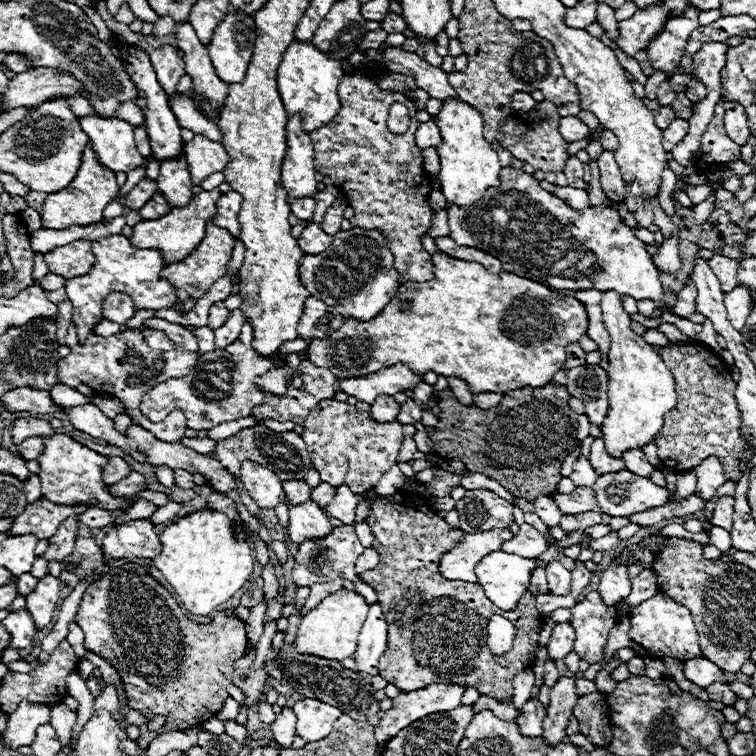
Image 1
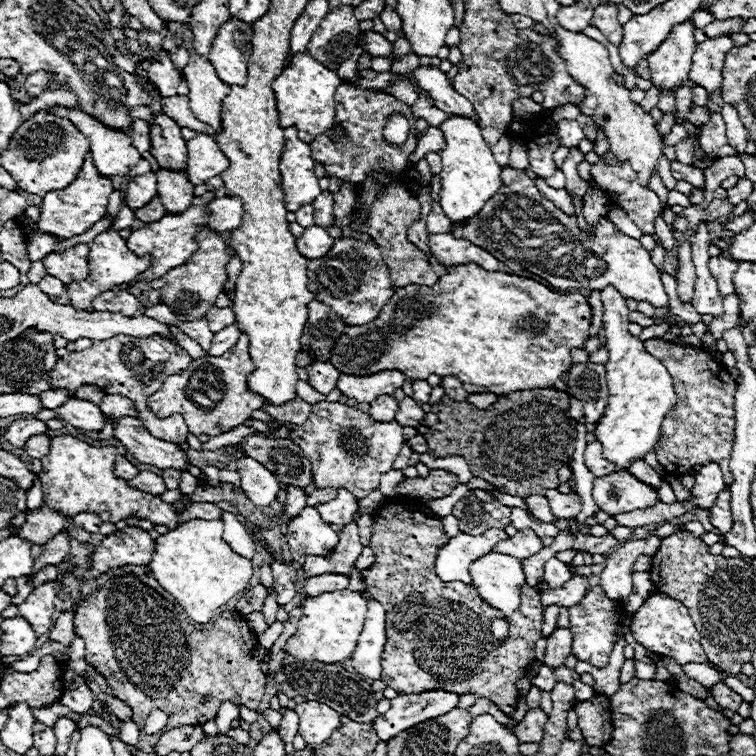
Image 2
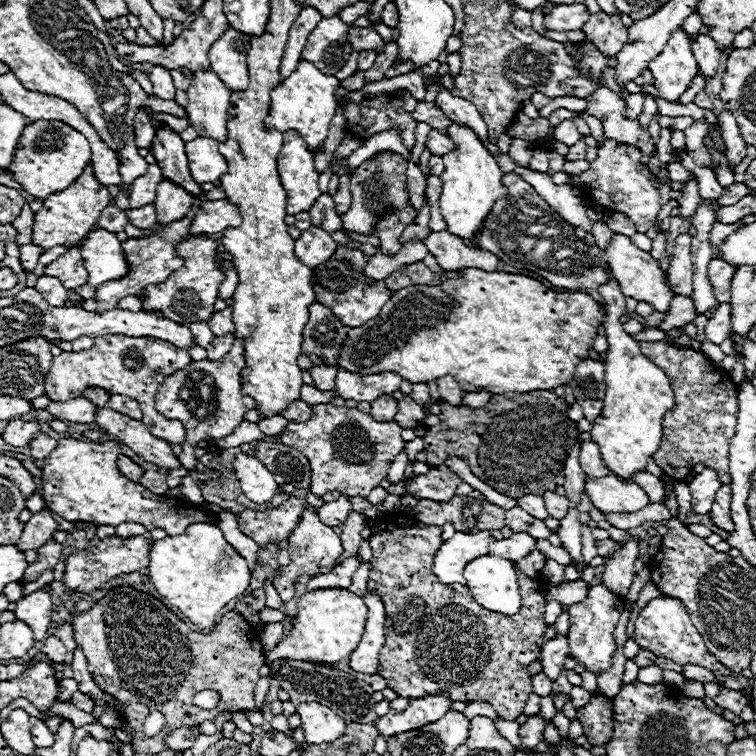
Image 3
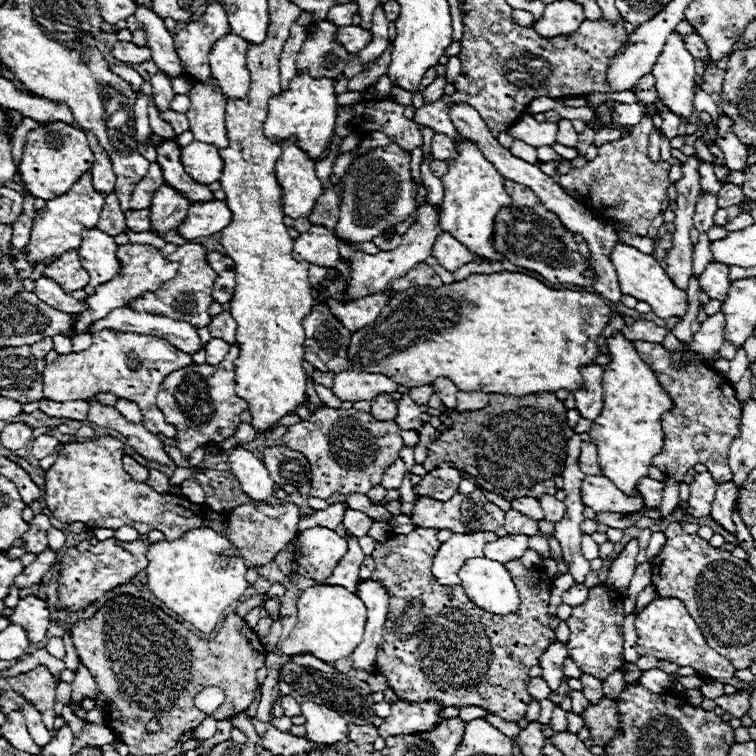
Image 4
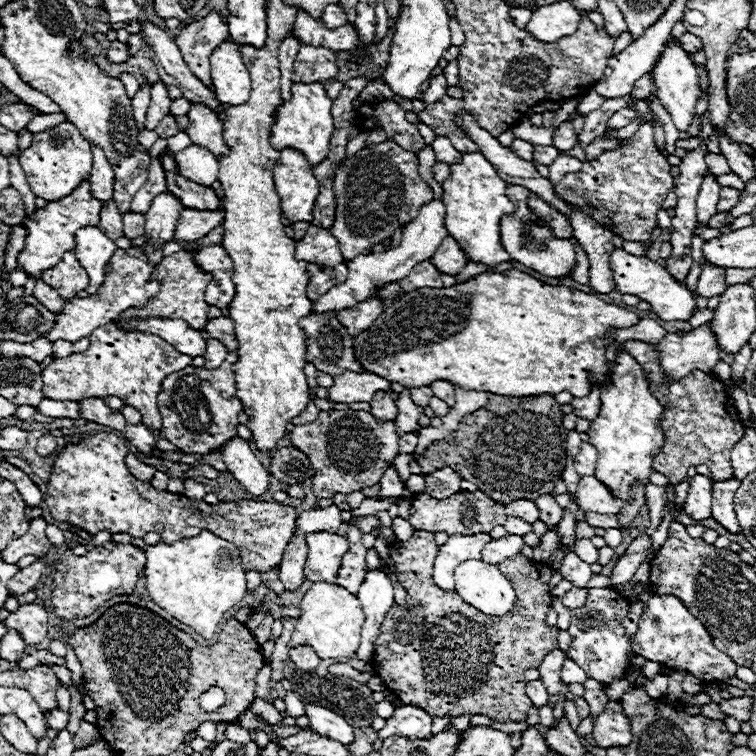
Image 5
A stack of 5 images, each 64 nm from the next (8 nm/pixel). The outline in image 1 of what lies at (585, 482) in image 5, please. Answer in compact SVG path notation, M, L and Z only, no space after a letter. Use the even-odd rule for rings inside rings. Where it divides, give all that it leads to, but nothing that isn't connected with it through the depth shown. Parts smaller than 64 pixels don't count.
M628 470L598 476L592 490L600 510L610 516L628 516L650 510L672 498L668 488L656 486L652 480L640 478Z

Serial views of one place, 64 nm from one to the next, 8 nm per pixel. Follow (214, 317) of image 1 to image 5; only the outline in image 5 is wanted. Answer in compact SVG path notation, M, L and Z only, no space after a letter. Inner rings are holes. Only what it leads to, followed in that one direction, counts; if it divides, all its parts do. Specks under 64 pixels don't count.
M214 318L214 320L208 320L208 324L204 326L204 330L208 332L210 338L216 338L220 340L228 352L234 352L238 348L238 340L234 336L234 324L230 318Z

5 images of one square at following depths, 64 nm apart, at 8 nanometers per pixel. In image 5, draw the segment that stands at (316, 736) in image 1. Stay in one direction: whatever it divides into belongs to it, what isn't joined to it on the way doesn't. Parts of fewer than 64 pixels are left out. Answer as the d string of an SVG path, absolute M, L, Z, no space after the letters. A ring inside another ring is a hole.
M306 704L306 716L310 718L310 728L316 730L316 734L324 734L344 744L350 744L354 740L354 728L336 712L322 706Z

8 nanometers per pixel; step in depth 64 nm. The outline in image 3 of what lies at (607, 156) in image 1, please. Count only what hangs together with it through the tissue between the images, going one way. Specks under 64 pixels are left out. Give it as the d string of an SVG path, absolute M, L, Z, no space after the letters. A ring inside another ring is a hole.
M585 110L577 112L577 114L586 121L591 129L591 136L594 136L600 142L599 146L602 146L606 140L602 123L595 117L589 115Z

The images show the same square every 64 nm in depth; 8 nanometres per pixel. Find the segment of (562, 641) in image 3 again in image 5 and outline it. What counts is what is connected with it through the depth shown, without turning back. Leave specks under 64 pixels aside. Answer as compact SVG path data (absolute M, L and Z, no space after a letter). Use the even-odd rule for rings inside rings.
M552 650L544 662L540 664L538 672L540 672L540 682L544 682L544 688L548 690L550 696L554 694L560 694L562 690L562 680L560 680L560 668L562 668L562 662L566 660L566 654L560 652L560 650Z

